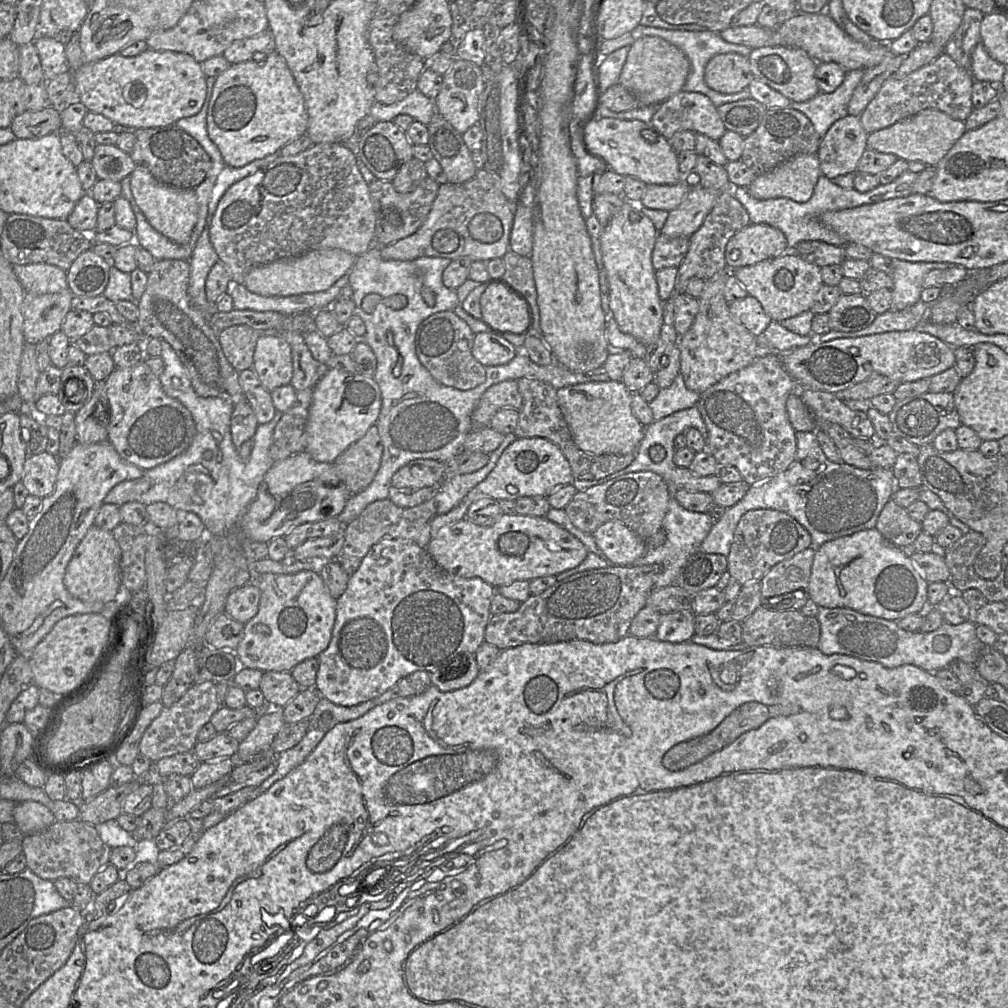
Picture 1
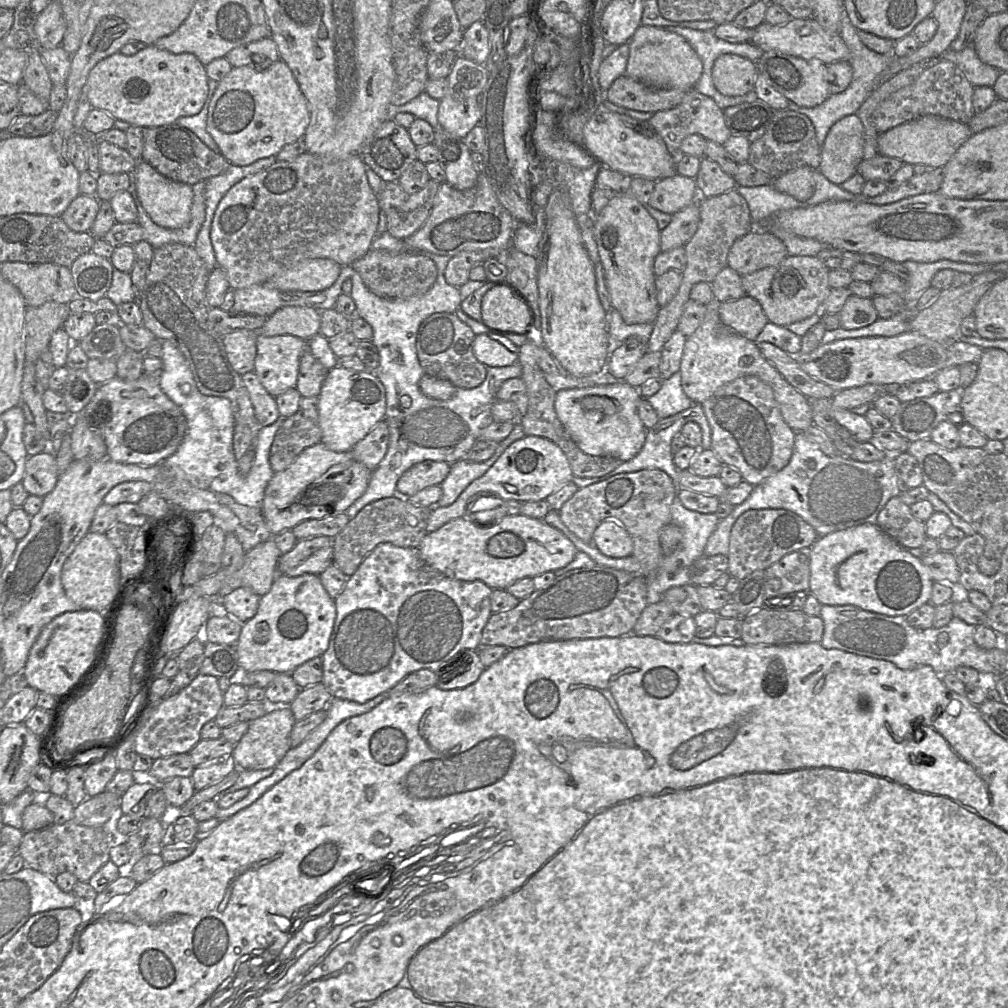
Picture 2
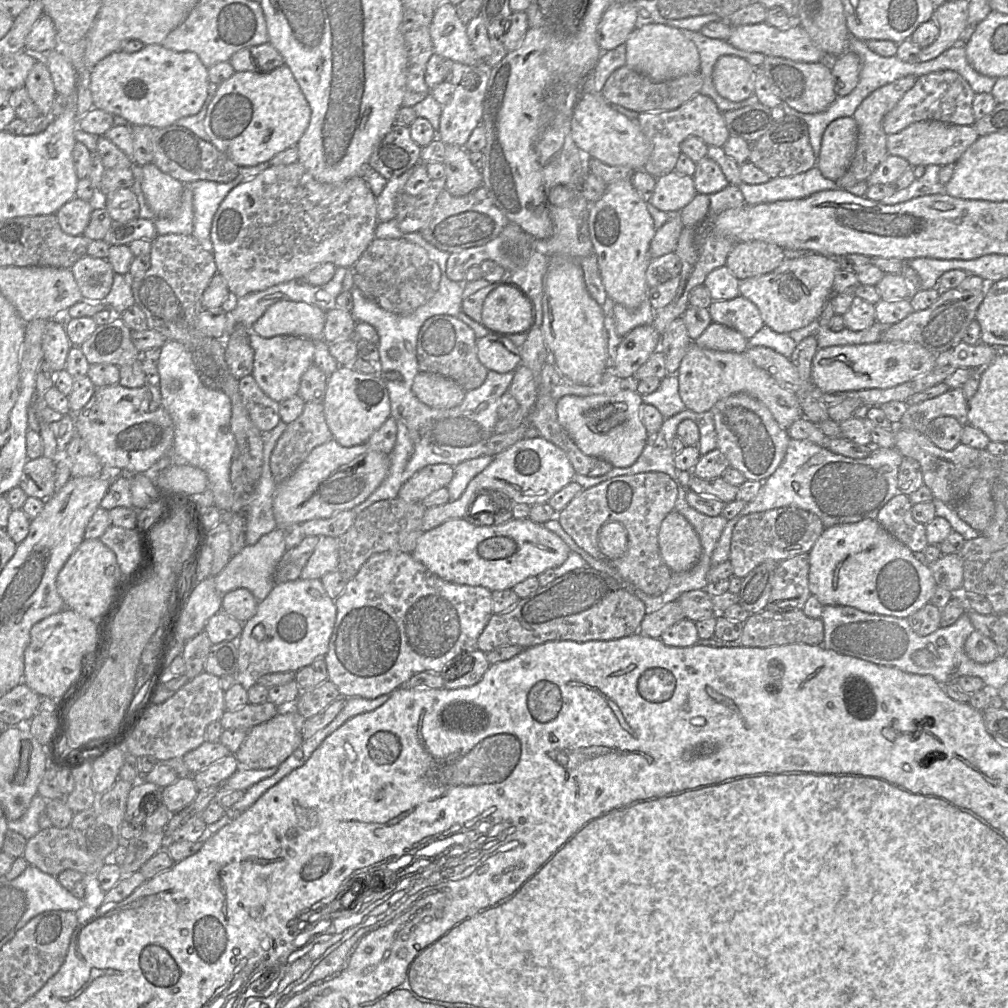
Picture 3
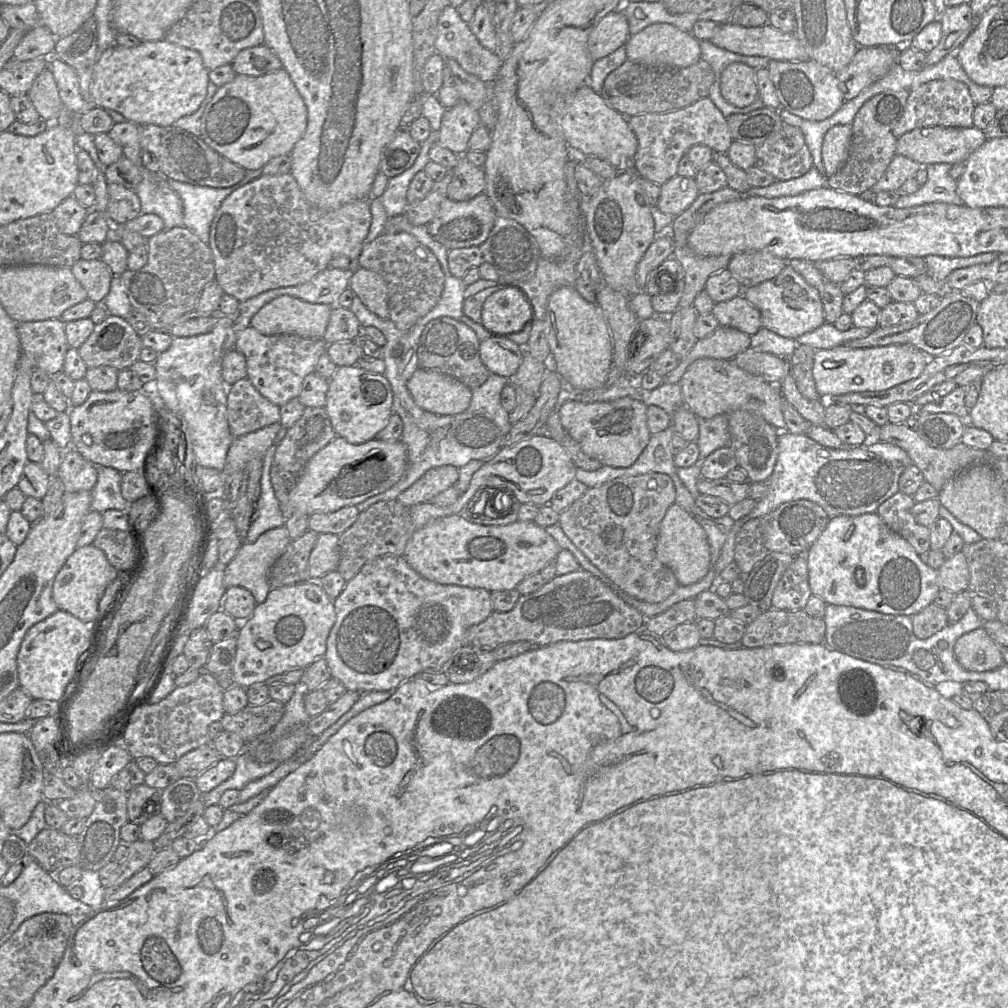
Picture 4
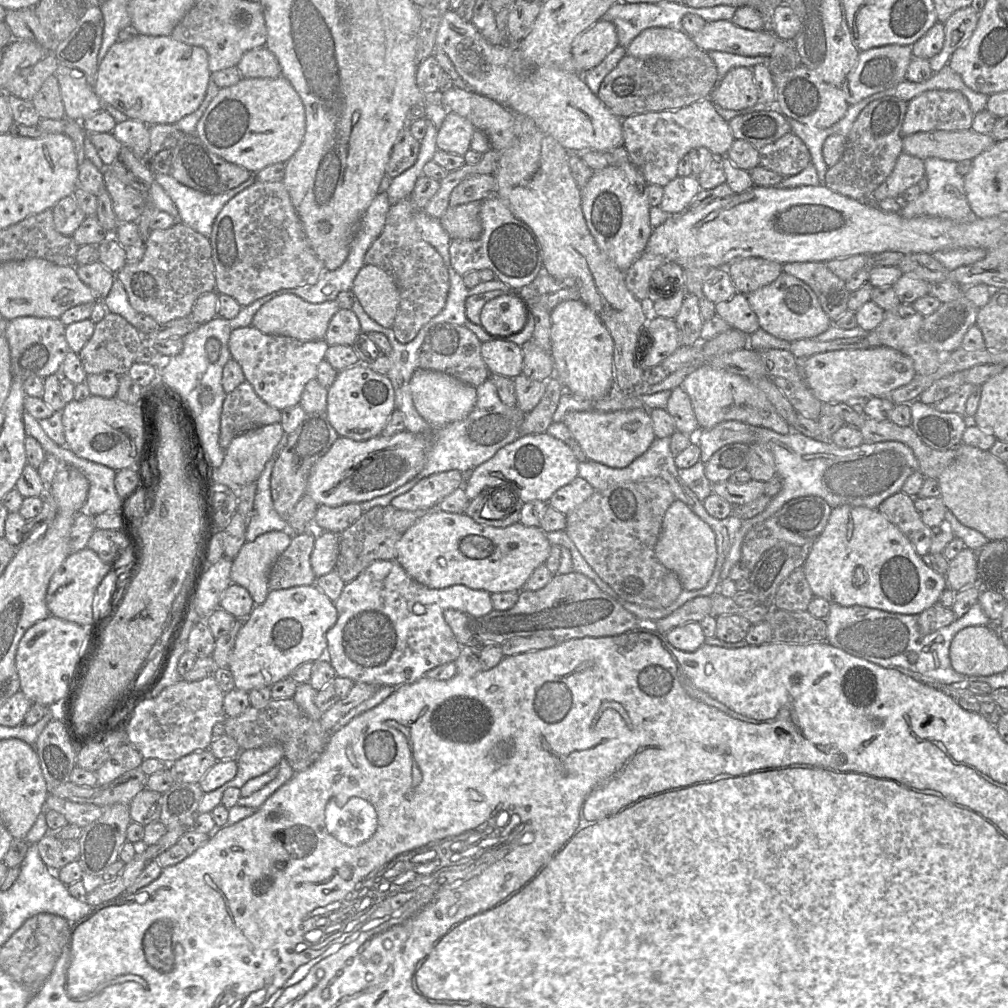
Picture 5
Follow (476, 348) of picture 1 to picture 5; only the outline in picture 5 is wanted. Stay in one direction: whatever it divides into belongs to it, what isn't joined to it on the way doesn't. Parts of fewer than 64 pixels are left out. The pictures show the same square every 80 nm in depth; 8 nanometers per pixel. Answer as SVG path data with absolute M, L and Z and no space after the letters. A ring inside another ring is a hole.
M494 339L483 342L481 355L490 374L500 374L514 379L523 371L522 346L516 343Z

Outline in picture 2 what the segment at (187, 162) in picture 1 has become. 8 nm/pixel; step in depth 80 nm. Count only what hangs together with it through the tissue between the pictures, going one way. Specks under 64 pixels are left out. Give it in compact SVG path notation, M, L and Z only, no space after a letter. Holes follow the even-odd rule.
M177 123L144 129L142 160L163 176L191 186L224 174L231 166L220 152L210 149L194 132Z

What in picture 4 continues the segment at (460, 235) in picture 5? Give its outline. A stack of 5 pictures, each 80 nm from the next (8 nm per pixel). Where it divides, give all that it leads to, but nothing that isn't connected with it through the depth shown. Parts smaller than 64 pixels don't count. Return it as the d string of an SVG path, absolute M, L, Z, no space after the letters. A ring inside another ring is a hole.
M485 192L467 201L453 201L446 197L426 227L430 236L448 250L468 248L478 246L486 241L496 217L496 211Z

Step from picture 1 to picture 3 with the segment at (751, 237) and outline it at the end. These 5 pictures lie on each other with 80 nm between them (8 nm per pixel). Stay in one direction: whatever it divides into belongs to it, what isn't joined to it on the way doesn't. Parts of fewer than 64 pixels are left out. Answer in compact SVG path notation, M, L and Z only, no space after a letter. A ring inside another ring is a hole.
M763 241L738 242L733 246L726 267L739 280L768 274L783 261L784 250Z

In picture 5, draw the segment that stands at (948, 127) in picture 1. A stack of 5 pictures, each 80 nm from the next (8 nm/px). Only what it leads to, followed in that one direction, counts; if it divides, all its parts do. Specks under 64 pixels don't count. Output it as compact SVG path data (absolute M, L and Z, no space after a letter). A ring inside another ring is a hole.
M972 129L917 132L903 138L903 152L923 161L934 157L960 162L973 160L995 143L991 135L980 134Z

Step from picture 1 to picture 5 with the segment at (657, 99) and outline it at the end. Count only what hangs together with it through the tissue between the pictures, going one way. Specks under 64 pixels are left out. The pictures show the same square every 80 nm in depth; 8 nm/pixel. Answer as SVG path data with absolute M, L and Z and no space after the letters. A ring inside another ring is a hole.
M651 27L632 40L627 53L637 58L679 60L689 57L697 49L695 42L684 31Z

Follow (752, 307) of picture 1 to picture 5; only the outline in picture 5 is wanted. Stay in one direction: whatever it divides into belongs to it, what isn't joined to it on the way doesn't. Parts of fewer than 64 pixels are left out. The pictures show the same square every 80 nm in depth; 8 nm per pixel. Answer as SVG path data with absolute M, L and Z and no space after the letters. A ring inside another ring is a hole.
M736 293L730 300L715 305L716 314L731 328L752 335L759 327L758 318L745 295Z

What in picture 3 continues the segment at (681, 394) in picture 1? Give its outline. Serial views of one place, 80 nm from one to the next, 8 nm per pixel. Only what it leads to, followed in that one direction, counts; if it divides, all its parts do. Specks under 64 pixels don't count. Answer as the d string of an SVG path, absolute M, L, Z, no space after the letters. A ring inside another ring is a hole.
M667 375L659 388L651 394L641 395L644 404L656 407L664 419L668 419L686 409L680 394L677 375Z

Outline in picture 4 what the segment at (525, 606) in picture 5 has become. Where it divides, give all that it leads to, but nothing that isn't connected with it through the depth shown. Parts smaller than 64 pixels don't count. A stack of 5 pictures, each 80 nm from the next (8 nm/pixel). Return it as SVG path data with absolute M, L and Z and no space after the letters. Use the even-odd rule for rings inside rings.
M579 569L555 576L539 590L520 595L509 612L493 611L483 622L472 626L467 643L480 650L494 650L510 642L528 641L544 647L561 641L620 639L644 628L646 618L626 604L591 573Z

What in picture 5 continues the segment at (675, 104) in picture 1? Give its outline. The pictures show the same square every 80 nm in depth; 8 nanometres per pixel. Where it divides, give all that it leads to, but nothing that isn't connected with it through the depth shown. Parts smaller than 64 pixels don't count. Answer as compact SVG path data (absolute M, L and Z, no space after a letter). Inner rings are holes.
M708 97L679 110L648 112L621 119L623 147L630 161L640 170L648 184L666 186L678 176L680 160L692 149L706 147L715 157L726 156L734 142L729 126L715 110Z

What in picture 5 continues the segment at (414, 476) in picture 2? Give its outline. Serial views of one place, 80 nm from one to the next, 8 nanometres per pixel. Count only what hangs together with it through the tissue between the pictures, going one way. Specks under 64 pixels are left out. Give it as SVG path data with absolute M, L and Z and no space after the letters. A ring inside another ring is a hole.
M459 470L433 474L394 498L391 506L405 511L439 509L438 504L463 485L463 477L463 473Z

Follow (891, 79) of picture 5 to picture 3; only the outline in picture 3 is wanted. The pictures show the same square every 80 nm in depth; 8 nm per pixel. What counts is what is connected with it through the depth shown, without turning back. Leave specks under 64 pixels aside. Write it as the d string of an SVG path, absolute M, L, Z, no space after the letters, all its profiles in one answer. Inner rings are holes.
M847 51L833 59L830 66L837 96L844 97L851 93L859 82L860 58L855 53Z

